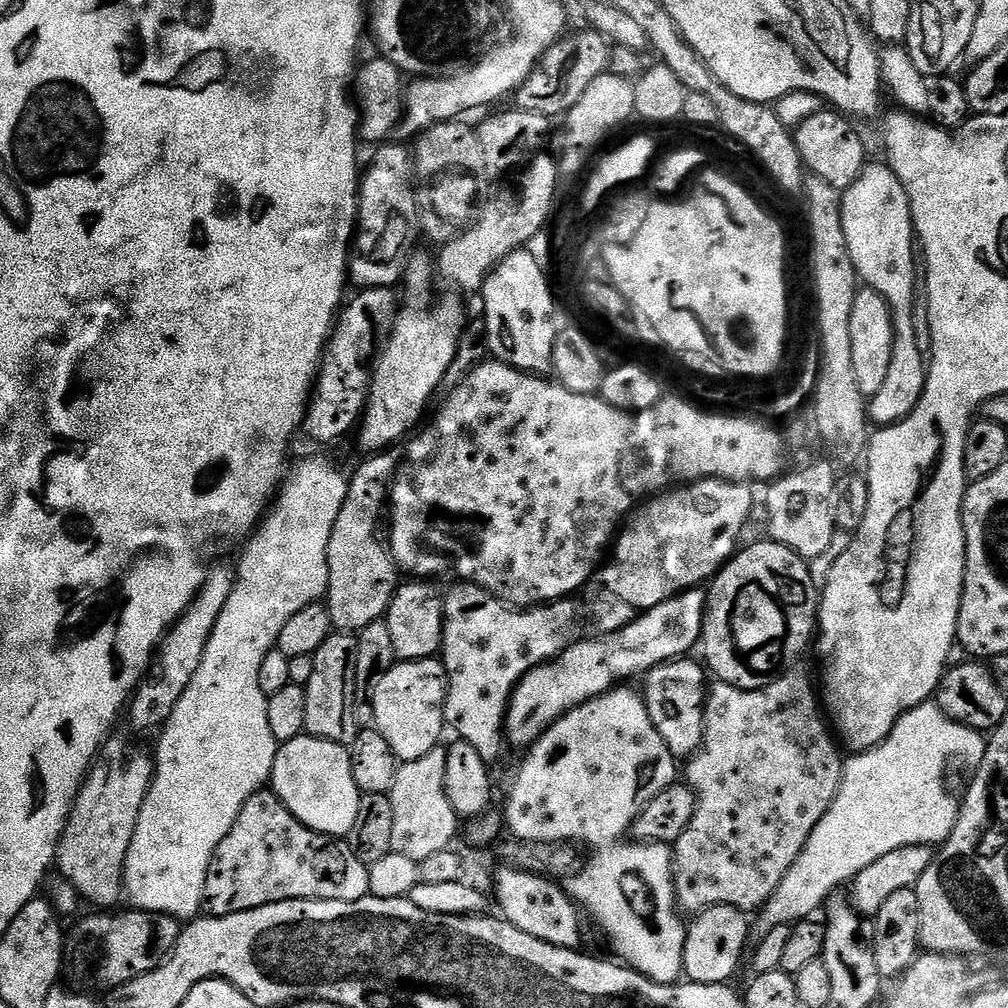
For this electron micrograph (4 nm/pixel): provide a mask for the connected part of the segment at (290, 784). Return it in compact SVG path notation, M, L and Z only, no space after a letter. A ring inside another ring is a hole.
M307 734L279 745L272 767L270 788L284 803L286 810L290 810L290 814L294 814L294 818L298 818L298 822L302 822L310 830L337 838L347 837L354 830L354 818L358 818L358 802L362 793L354 782L352 754L345 745Z

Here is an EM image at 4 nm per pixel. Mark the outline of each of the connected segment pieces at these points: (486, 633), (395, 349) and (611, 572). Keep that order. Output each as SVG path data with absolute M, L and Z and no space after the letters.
M467 582L453 583L453 588L446 592L444 596L444 643L442 645L442 663L448 675L448 701L444 704L444 723L449 729L456 731L455 735L474 746L478 754L489 762L495 762L500 756L500 751L506 748L506 737L504 735L504 715L508 713L508 700L512 697L512 692L516 689L516 683L530 670L534 670L539 664L546 664L556 659L560 653L567 650L568 645L577 639L576 627L580 624L580 608L575 604L575 599L565 598L551 601L547 606L509 606L498 596L493 596L485 588L480 588L477 584Z
M419 254L413 255L402 281L402 303L388 343L375 361L368 403L364 405L364 415L358 425L360 448L364 454L391 449L396 446L392 444L400 439L403 441L425 419L424 411L436 387L444 384L444 375L461 351L464 308L456 300L440 300L432 304L432 280L434 282L433 261Z
M698 480L694 484L665 490L651 497L647 502L641 503L627 517L622 531L614 541L610 559L603 565L603 587L618 594L622 602L630 602L632 608L647 610L666 602L677 592L711 581L731 560L740 544L738 543L740 531L743 530L744 523L752 512L752 492L748 488L751 487L744 482Z

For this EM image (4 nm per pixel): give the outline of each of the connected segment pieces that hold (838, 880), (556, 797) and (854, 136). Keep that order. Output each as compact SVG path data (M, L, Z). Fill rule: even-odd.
M925 702L904 712L896 720L890 734L878 746L869 752L858 752L844 760L842 782L838 786L838 794L826 810L822 822L814 826L802 854L786 870L786 878L772 895L773 925L799 924L802 920L815 917L816 911L823 909L828 899L837 890L847 885L870 862L878 862L882 854L890 854L890 850L902 850L902 846L943 845L956 825L958 800L948 793L948 763L957 760L965 764L968 770L975 770L982 762L988 745L985 733L975 732L973 728L962 726L949 718L935 702Z
M617 686L611 688L608 692L603 692L598 699L588 700L585 704L567 712L565 716L559 716L547 733L537 738L531 748L523 753L523 756L524 761L517 766L516 773L512 776L512 785L508 788L508 801L505 802L504 808L502 807L502 820L507 831L509 828L512 831L511 835L525 844L560 846L565 842L571 842L576 846L585 844L586 847L592 848L592 857L589 860L587 857L579 871L567 877L567 893L571 896L573 902L583 909L587 919L592 919L604 931L604 936L608 939L609 946L612 947L613 953L611 952L611 955L617 961L623 962L627 967L634 969L636 972L641 972L643 976L659 984L677 983L684 970L684 939L688 929L686 920L683 920L685 917L676 903L676 887L674 886L674 874L672 873L672 848L666 844L650 844L647 842L627 842L628 844L623 844L620 841L623 836L627 837L629 835L632 823L638 818L642 809L650 802L654 802L654 798L658 798L658 794L662 794L662 790L666 790L671 784L677 783L678 780L678 776L676 776L678 761L675 756L670 754L670 750L666 750L658 730L654 730L654 722L650 722L650 714L647 706L644 705L643 695L639 691L635 692L632 686Z
M821 110L794 129L798 154L805 169L822 178L822 182L830 182L830 186L841 190L854 186L866 163L864 140L852 124L855 123L849 117L835 110Z

